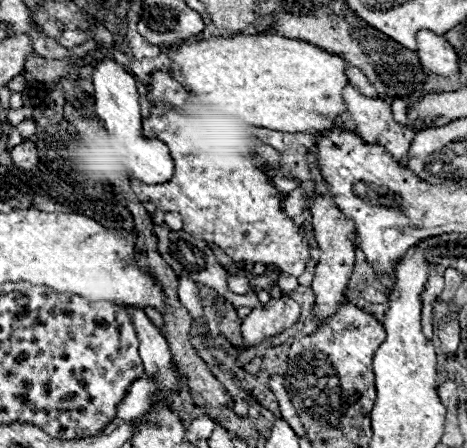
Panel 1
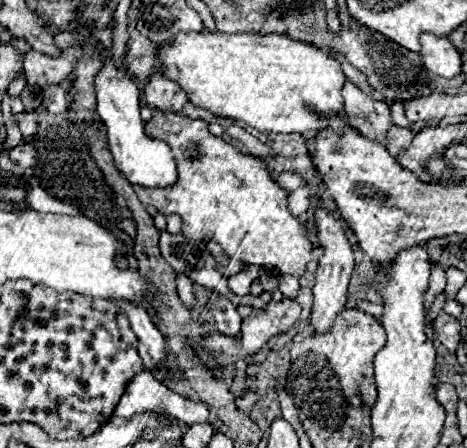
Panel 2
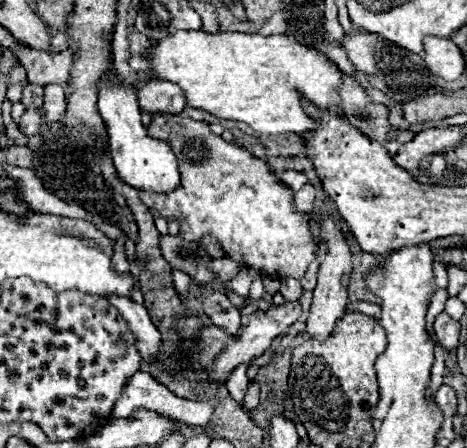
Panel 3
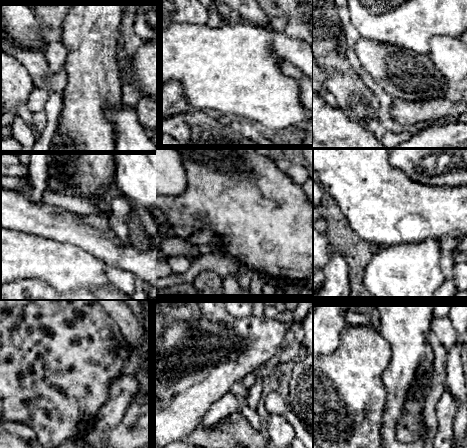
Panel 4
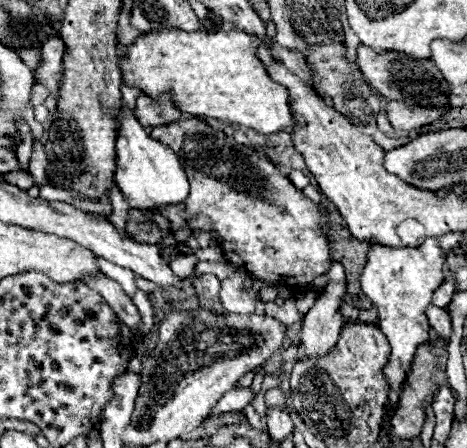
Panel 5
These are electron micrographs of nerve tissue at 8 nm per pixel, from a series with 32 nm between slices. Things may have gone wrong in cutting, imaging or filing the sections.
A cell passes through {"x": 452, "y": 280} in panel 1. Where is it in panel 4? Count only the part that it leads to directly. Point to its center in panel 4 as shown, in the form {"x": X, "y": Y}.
{"x": 464, "y": 274}

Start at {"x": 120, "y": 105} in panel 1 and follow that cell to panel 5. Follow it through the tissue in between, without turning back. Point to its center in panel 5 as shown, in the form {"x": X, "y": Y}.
{"x": 148, "y": 173}

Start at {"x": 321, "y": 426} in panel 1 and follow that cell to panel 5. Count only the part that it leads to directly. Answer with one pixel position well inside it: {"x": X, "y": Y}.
{"x": 342, "y": 398}

